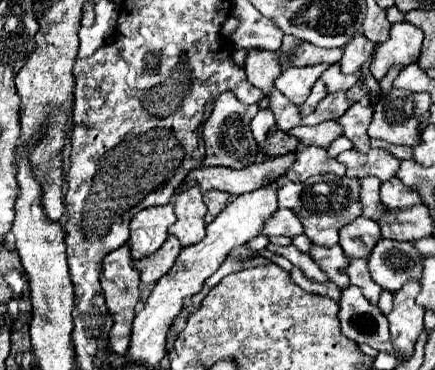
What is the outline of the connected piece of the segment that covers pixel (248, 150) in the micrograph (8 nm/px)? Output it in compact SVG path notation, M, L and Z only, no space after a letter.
M231 91L221 93L215 101L213 113L203 123L203 141L207 149L203 165L215 165L215 167L223 165L223 167L235 167L235 169L253 165L259 159L259 153L257 153L257 141L251 135L249 123L257 115L257 111L259 111L257 105L241 103Z

